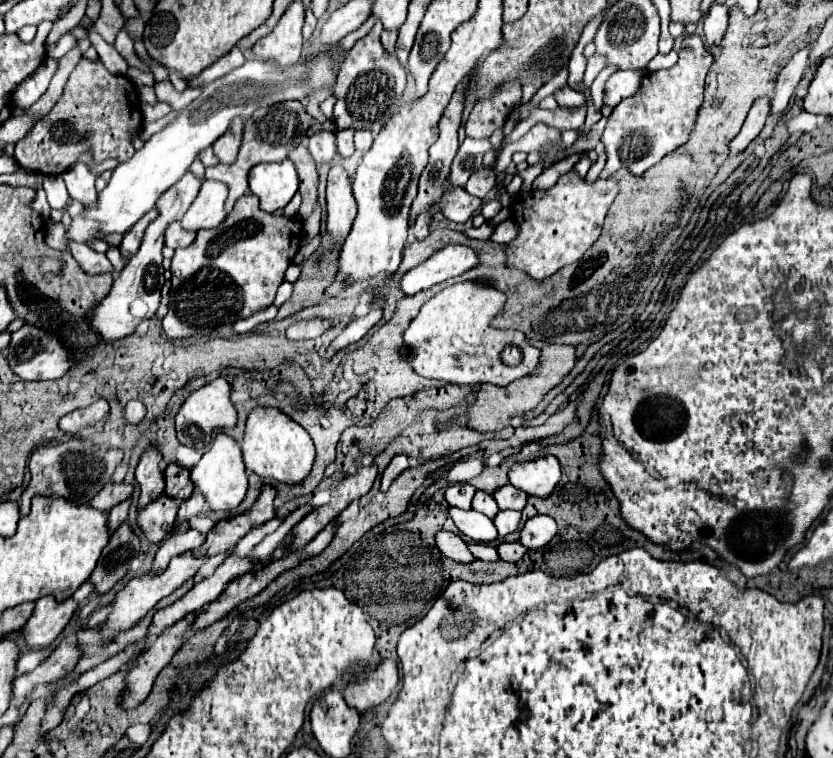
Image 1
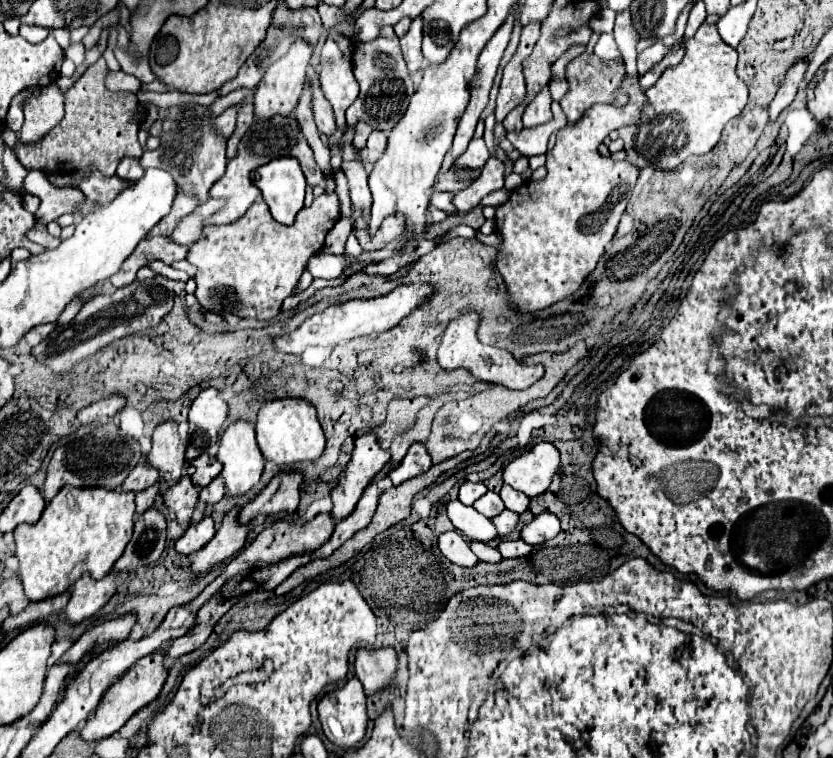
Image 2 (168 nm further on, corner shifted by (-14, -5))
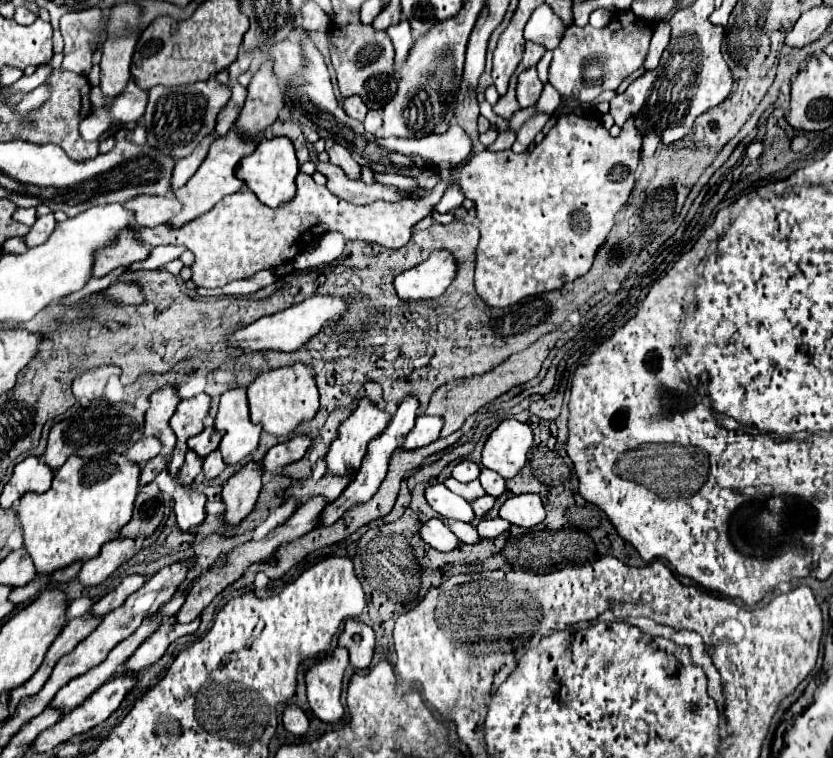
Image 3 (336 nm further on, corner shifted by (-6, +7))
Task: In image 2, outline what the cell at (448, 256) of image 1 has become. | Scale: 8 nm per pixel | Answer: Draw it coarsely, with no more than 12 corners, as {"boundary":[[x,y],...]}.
{"boundary":[[401,284],[379,298],[347,300],[275,336],[303,354],[387,332],[435,290]]}

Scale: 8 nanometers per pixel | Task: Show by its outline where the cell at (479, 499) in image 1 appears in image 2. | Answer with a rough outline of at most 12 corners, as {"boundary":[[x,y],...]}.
{"boundary":[[487,492],[473,502],[473,508],[487,518],[505,510],[495,492]]}

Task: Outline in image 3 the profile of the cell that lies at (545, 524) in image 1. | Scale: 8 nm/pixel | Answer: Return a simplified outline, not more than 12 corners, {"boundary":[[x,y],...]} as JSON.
{"boundary":[[537,494],[509,498],[499,516],[515,526],[533,528],[545,520]]}

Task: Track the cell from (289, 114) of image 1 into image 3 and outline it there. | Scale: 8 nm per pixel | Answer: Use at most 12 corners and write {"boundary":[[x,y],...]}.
{"boundary":[[235,128],[217,138],[183,188],[169,224],[209,212],[237,192],[239,160],[257,148]]}

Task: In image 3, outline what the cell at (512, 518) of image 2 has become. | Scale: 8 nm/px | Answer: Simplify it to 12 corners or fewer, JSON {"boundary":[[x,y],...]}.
{"boundary":[[487,494],[471,502],[477,518],[485,518],[495,506],[495,498]]}

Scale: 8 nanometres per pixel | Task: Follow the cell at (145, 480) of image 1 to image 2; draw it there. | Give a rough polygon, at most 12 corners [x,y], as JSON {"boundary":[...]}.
{"boundary":[[175,420],[155,428],[147,460],[169,486],[185,466]]}

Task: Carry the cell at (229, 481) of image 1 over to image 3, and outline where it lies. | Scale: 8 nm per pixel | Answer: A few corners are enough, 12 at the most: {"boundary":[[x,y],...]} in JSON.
{"boundary":[[245,388],[221,396],[215,430],[227,466],[257,448]]}

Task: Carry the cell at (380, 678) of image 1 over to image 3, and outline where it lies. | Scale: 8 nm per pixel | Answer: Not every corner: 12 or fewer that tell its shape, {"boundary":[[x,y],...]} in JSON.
{"boundary":[[349,620],[339,646],[349,650],[353,668],[373,660],[375,632]]}

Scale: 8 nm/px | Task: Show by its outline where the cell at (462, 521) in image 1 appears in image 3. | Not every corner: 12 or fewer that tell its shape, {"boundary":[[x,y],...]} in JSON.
{"boundary":[[445,484],[425,490],[431,508],[447,520],[471,522],[475,512],[467,500]]}

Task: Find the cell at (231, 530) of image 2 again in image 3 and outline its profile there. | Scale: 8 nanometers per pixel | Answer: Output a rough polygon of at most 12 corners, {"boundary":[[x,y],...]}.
{"boundary":[[249,462],[223,486],[223,524],[237,526],[255,506],[261,466]]}

